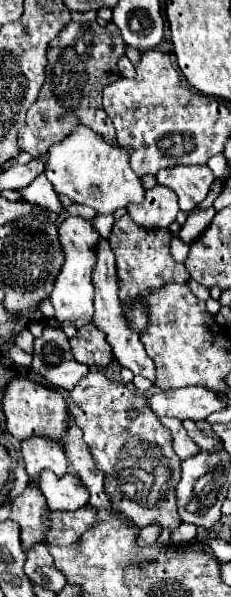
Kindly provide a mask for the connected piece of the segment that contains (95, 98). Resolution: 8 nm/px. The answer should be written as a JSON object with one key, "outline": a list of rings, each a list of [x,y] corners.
{"outline":[[[96,22],[68,24],[48,46],[46,80],[36,102],[28,110],[26,128],[18,132],[20,148],[34,158],[40,158],[48,152],[50,144],[62,140],[62,136],[72,132],[78,124],[86,124],[106,136],[106,140],[114,140],[114,126],[102,106],[102,88],[120,78],[116,64],[122,54],[124,40],[118,36],[118,28],[114,28],[112,22],[108,28],[102,28]]]}

